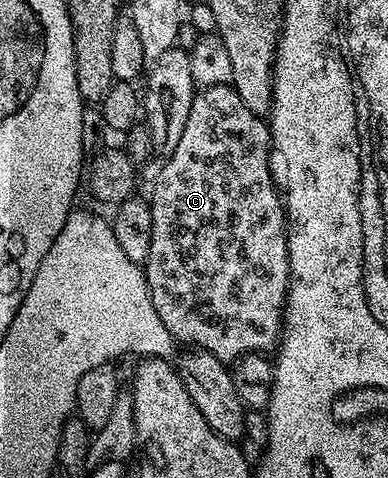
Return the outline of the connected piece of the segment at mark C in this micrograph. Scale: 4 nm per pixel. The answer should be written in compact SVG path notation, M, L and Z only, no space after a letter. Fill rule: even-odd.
M216 84L210 88L201 88L191 102L191 114L187 118L187 126L183 126L183 138L179 138L179 146L175 146L173 153L162 163L165 165L157 172L153 196L148 197L151 206L151 250L147 250L143 271L155 314L163 318L163 326L167 326L174 341L182 340L185 346L210 352L215 358L226 362L236 362L250 354L272 353L281 338L281 326L286 313L285 302L289 298L289 237L283 196L273 180L270 159L269 125L262 117L251 114L247 106L243 106L243 98L239 98L233 85Z

